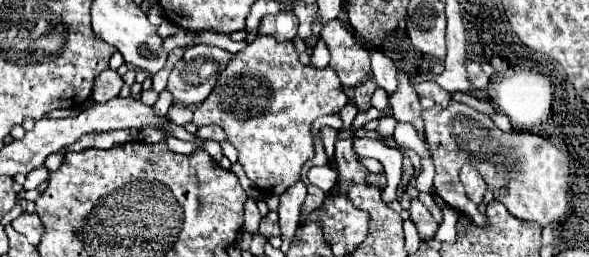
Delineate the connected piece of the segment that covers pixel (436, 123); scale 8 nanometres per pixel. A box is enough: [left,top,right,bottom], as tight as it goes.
[424,102,570,226]

